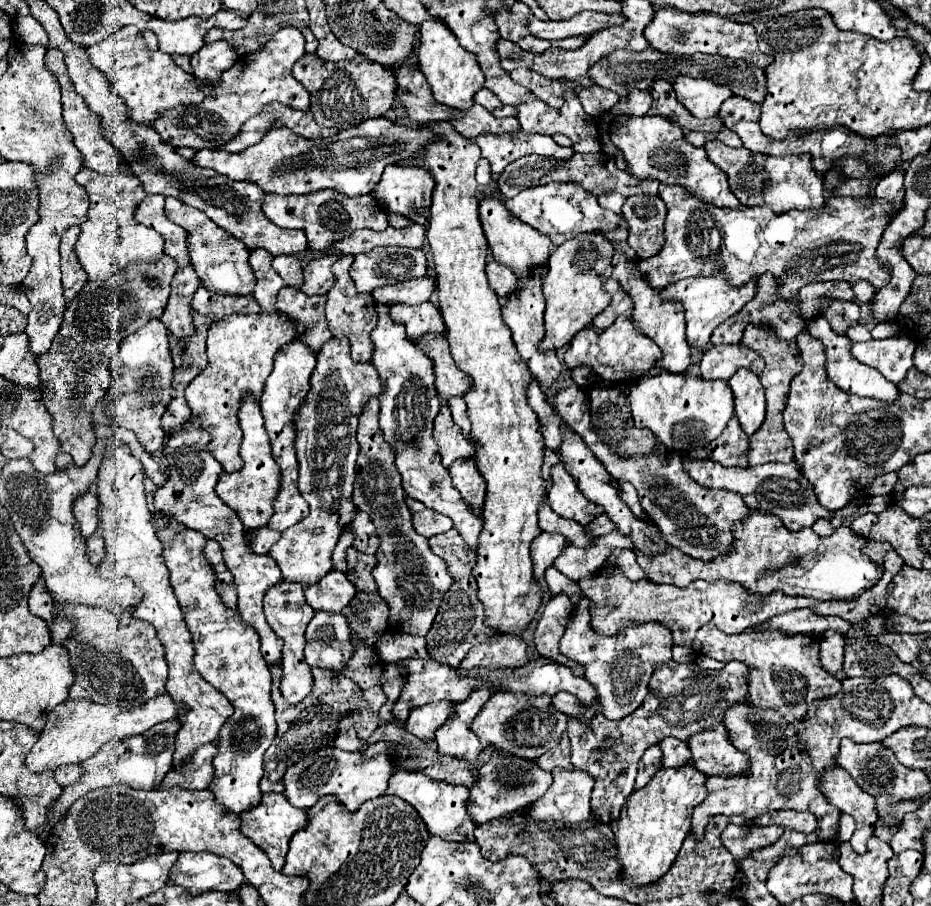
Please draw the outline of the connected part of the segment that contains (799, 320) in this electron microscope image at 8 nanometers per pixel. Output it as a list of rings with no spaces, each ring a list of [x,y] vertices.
[[[763,274],[763,276],[757,278],[755,298],[749,304],[745,304],[745,308],[741,308],[741,312],[737,312],[735,316],[731,316],[723,324],[719,324],[715,328],[715,332],[713,332],[713,336],[711,336],[711,342],[713,344],[737,344],[737,342],[741,342],[741,334],[743,334],[743,330],[745,330],[747,324],[765,328],[767,332],[771,332],[779,340],[793,340],[797,336],[797,332],[805,330],[807,324],[815,316],[819,316],[819,312],[817,312],[817,298],[819,296],[853,300],[853,290],[845,282],[825,282],[825,284],[813,282],[813,284],[807,284],[805,288],[801,288],[797,296],[783,300],[783,298],[777,296],[777,280],[773,280],[773,276],[769,276],[769,274]]]

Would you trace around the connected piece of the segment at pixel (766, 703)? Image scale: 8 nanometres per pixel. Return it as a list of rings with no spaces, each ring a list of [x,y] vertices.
[[[705,624],[691,646],[697,654],[705,654],[709,658],[715,658],[719,662],[729,662],[729,660],[739,660],[745,662],[747,666],[751,666],[749,672],[749,698],[751,704],[757,708],[771,708],[775,712],[779,712],[789,724],[797,724],[805,720],[805,712],[809,710],[809,704],[817,698],[829,698],[833,694],[837,694],[841,690],[841,680],[837,676],[833,676],[831,672],[827,672],[821,664],[819,658],[819,642],[813,636],[805,636],[805,634],[793,634],[787,636],[783,632],[743,632],[741,636],[729,636],[725,632],[721,632],[715,624]]]

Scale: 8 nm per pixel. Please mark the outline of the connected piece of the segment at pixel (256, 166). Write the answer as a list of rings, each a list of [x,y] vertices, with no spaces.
[[[387,118],[365,120],[353,128],[341,130],[337,136],[327,140],[309,140],[289,132],[287,128],[273,128],[253,148],[231,154],[223,150],[197,150],[193,164],[201,168],[211,168],[225,174],[229,180],[255,182],[265,194],[309,194],[323,188],[333,188],[345,196],[369,194],[381,180],[385,166],[397,164],[409,158],[415,150],[421,150],[433,132],[427,128],[405,128],[395,126]]]

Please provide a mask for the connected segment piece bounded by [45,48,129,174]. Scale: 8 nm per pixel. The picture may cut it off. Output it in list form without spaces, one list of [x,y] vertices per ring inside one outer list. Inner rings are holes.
[[[49,48],[47,50],[47,56],[45,56],[45,64],[47,68],[57,76],[59,84],[61,84],[61,94],[63,94],[63,120],[65,120],[65,126],[69,128],[69,132],[73,134],[73,144],[75,148],[81,152],[83,156],[83,164],[87,168],[93,168],[95,172],[101,172],[101,174],[113,174],[113,172],[129,172],[129,164],[123,160],[123,156],[113,148],[113,144],[109,144],[109,140],[105,140],[105,130],[101,126],[101,120],[97,114],[93,114],[89,110],[89,106],[85,104],[85,100],[77,94],[77,90],[73,88],[73,82],[69,80],[69,74],[67,74],[67,66],[65,66],[65,60],[63,60],[63,52],[57,50],[57,48]]]

